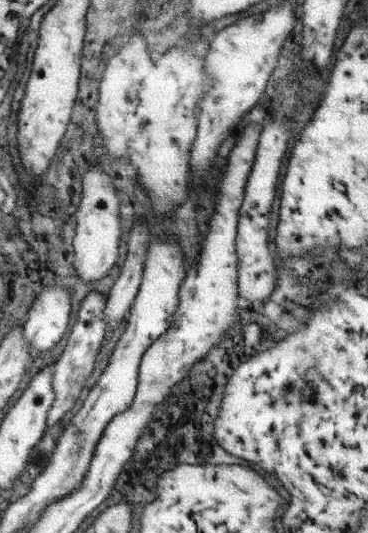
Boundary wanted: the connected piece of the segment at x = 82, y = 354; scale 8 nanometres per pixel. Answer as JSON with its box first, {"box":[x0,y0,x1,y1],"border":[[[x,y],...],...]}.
{"box":[49,291,107,427],"border":[[[91,291],[83,299],[77,321],[71,329],[70,338],[66,345],[66,350],[62,353],[60,360],[55,363],[55,391],[57,391],[57,400],[51,408],[49,414],[49,427],[55,427],[75,405],[79,399],[79,391],[83,389],[87,377],[93,372],[95,360],[106,339],[107,323],[105,323],[105,304],[107,297],[102,293]]]}

